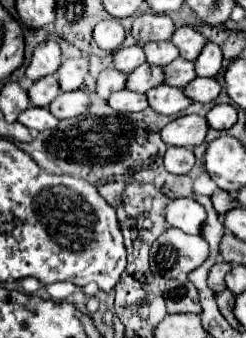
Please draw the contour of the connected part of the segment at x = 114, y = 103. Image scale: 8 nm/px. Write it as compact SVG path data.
M122 89L122 91L116 91L110 99L108 99L108 105L114 109L114 111L122 111L122 113L134 113L134 111L144 111L148 107L148 101L146 101L146 95L142 93L132 93L128 89Z

